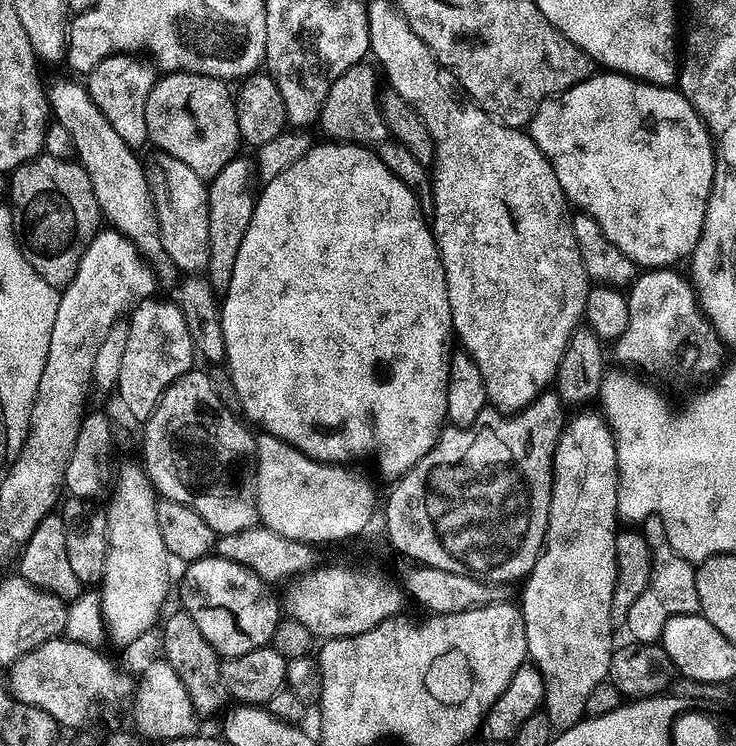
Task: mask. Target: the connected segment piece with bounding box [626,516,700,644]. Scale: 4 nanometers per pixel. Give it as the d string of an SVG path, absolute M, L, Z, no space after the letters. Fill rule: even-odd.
M648 516L642 522L642 531L648 540L648 544L657 551L654 556L652 566L652 577L646 586L646 590L642 590L642 594L638 594L638 602L634 602L634 606L630 606L630 614L626 621L626 627L633 641L638 644L654 644L659 641L662 630L666 626L666 622L670 622L670 618L675 616L694 616L699 613L700 603L698 602L698 586L696 585L696 568L687 560L683 560L681 556L676 555L668 548L668 539L666 539L666 526L662 526L662 518L660 516Z

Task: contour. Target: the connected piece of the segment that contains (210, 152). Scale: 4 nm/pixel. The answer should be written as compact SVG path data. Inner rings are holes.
M170 72L161 75L152 87L150 98L146 100L146 130L148 139L157 144L161 153L173 156L178 162L186 162L194 174L198 174L205 182L217 176L230 161L235 160L241 147L238 118L236 117L236 101L234 92L223 80L213 76L203 76L197 72Z

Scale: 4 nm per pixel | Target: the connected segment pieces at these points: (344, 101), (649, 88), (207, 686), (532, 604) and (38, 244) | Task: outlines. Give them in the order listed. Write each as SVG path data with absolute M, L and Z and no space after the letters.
M361 62L350 66L330 86L330 92L326 95L325 104L321 108L318 124L330 135L327 137L336 142L365 146L379 146L389 139L390 131L384 118L380 84L382 88L381 77L371 63Z
M600 70L587 76L582 82L570 86L570 90L549 96L547 100L536 107L532 120L526 126L526 131L532 140L542 150L542 154L550 162L558 182L562 186L569 205L577 204L579 211L585 216L592 216L602 226L602 234L626 254L626 258L633 260L641 269L666 268L676 266L679 260L687 261L692 251L698 246L700 235L704 230L704 219L708 209L708 199L712 193L712 183L716 174L716 145L713 133L696 111L691 102L675 87L663 84L649 84L646 80L638 80L635 76L625 76L623 72Z
M177 610L167 620L162 634L162 648L164 659L186 686L197 713L202 716L216 711L219 713L228 700L224 680L221 678L222 658L188 612Z
M580 410L576 417L569 419L564 425L564 433L560 436L560 441L556 443L556 452L552 456L552 497L550 498L550 514L548 515L548 533L544 536L544 547L540 550L540 556L536 559L536 564L532 567L532 571L528 573L526 579L523 581L524 587L524 604L522 603L522 615L524 618L524 629L526 630L526 642L528 643L528 660L536 665L536 669L542 674L544 679L544 702L542 705L543 711L547 712L553 729L563 730L566 728L573 728L578 721L585 719L584 711L586 710L586 698L590 698L590 693L594 691L594 686L605 683L608 680L608 671L610 670L610 662L612 661L612 653L614 651L614 643L612 644L612 627L614 621L612 618L612 599L614 598L614 586L616 585L616 533L618 531L618 513L616 507L618 506L618 486L620 485L620 470L618 468L618 458L616 457L616 439L612 436L612 425L608 423L607 419L599 411L584 412L588 410Z
M41 154L12 169L10 179L10 207L18 229L16 240L24 252L26 262L30 262L30 266L34 266L34 270L38 270L38 274L50 282L50 286L62 290L71 282L74 274L78 274L78 262L82 262L82 254L86 254L90 242L102 228L102 213L98 198L94 198L94 186L90 186L90 174L86 174L84 167L75 159L63 160Z

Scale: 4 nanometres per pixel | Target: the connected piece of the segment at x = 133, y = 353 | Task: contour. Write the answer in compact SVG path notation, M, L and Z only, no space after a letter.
M160 299L144 300L131 313L126 324L126 354L122 354L122 371L115 386L125 410L139 422L147 421L175 380L193 371L192 359L198 356L182 310L171 299Z

